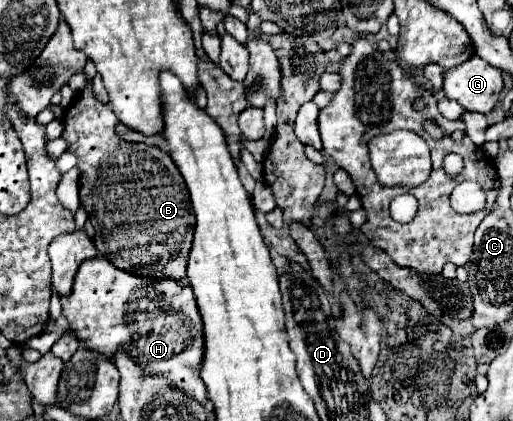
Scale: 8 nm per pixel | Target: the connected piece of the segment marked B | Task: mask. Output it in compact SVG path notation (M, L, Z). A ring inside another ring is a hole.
M90 80L66 110L62 124L68 152L78 156L80 204L94 226L98 254L116 268L138 276L184 278L194 234L194 212L182 174L170 154L144 142L120 140L116 134L118 120L106 104L94 98ZM148 224L150 236L142 236L142 228L148 228Z

